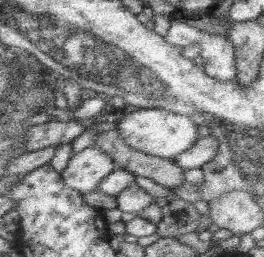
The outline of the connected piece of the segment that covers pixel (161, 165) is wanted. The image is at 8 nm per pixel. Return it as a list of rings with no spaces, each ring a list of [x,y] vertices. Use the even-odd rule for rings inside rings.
[[[117,128],[98,133],[94,142],[94,145],[98,145],[114,159],[118,168],[150,178],[166,189],[178,188],[186,181],[185,168],[182,168],[176,161],[132,148],[126,144]]]

